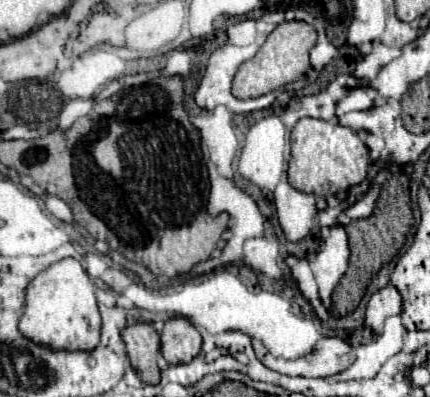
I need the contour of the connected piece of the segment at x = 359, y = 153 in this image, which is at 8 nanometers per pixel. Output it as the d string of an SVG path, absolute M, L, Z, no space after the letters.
M300 118L292 130L292 160L288 168L288 180L294 188L308 194L322 194L322 188L348 190L354 184L366 180L366 170L370 164L368 146L358 138L358 134L342 124Z

